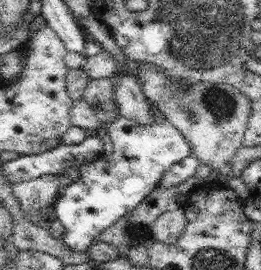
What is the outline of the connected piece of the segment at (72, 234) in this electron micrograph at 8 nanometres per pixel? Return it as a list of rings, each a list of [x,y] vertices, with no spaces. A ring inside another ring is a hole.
[[[151,106],[154,123],[142,125],[137,121],[117,116],[111,121],[108,128],[109,139],[112,141],[114,151],[107,160],[93,162],[87,166],[80,166],[80,181],[73,181],[53,202],[52,215],[56,216],[64,226],[63,244],[67,250],[85,251],[93,239],[96,239],[106,231],[109,226],[113,226],[119,218],[129,214],[135,207],[152,191],[159,186],[163,174],[173,164],[190,156],[190,146],[188,140],[181,134],[181,131],[155,106]]]

